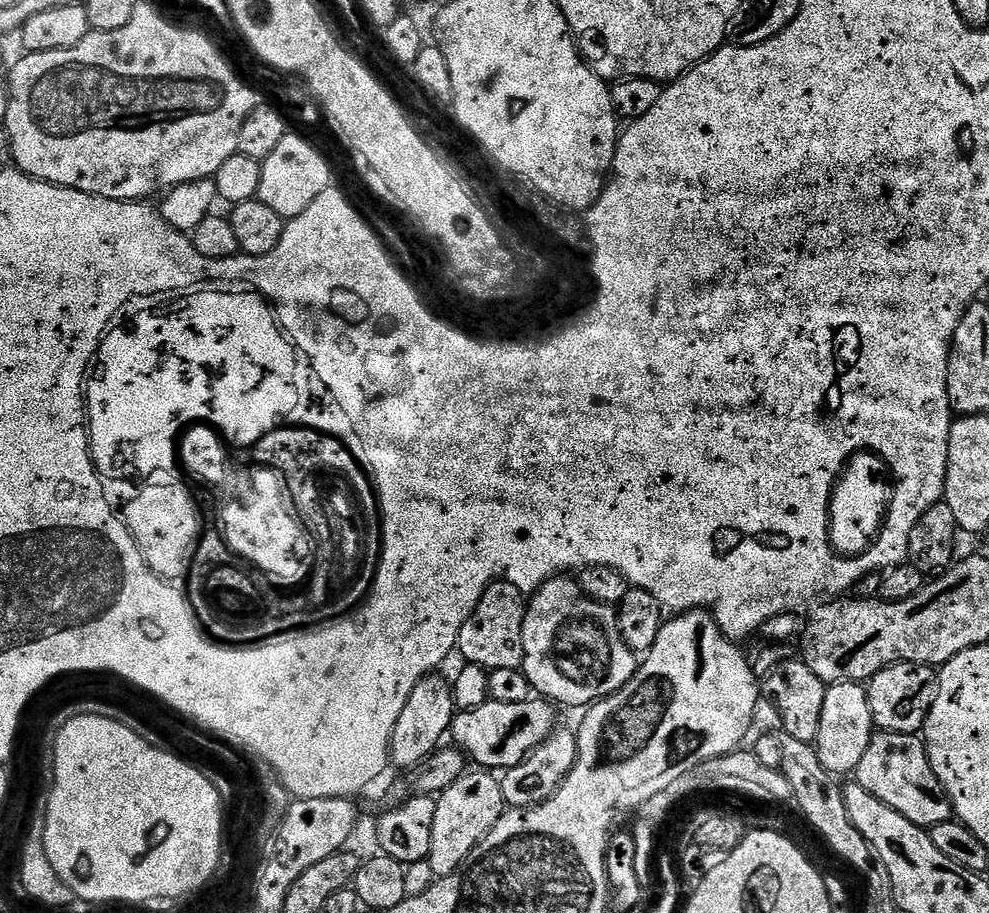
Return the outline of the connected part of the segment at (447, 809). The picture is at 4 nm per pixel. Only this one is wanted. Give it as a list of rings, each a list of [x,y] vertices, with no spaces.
[[[488,770],[465,771],[445,792],[439,793],[434,810],[434,839],[430,842],[427,867],[437,878],[457,872],[504,811],[506,805],[499,779]]]

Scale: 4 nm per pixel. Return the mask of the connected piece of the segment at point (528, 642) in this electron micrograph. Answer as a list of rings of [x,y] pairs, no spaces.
[[[564,574],[547,580],[537,592],[531,593],[524,609],[522,626],[524,651],[522,671],[532,683],[533,689],[543,699],[555,702],[557,705],[569,704],[572,708],[583,709],[614,694],[619,688],[624,688],[626,682],[630,682],[638,667],[638,656],[622,638],[616,614],[617,609],[613,605],[591,600],[590,597],[585,596],[575,579]]]

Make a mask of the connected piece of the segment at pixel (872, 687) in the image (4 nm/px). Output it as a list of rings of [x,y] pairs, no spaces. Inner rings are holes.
[[[911,662],[892,664],[874,674],[866,684],[873,725],[886,732],[901,732],[907,736],[919,733],[934,706],[937,679],[935,667]]]

